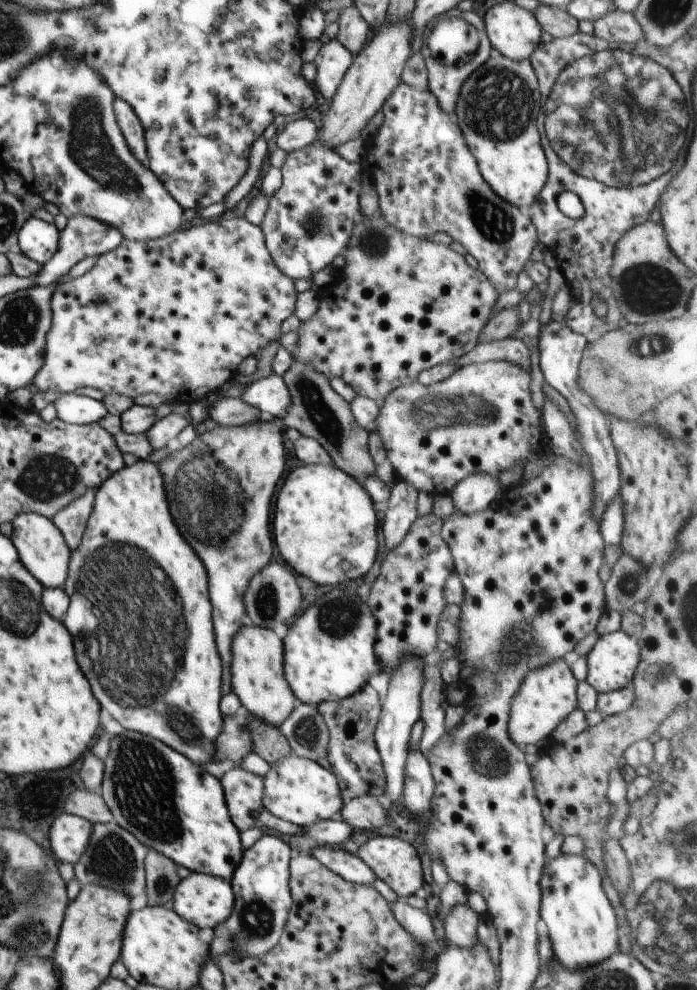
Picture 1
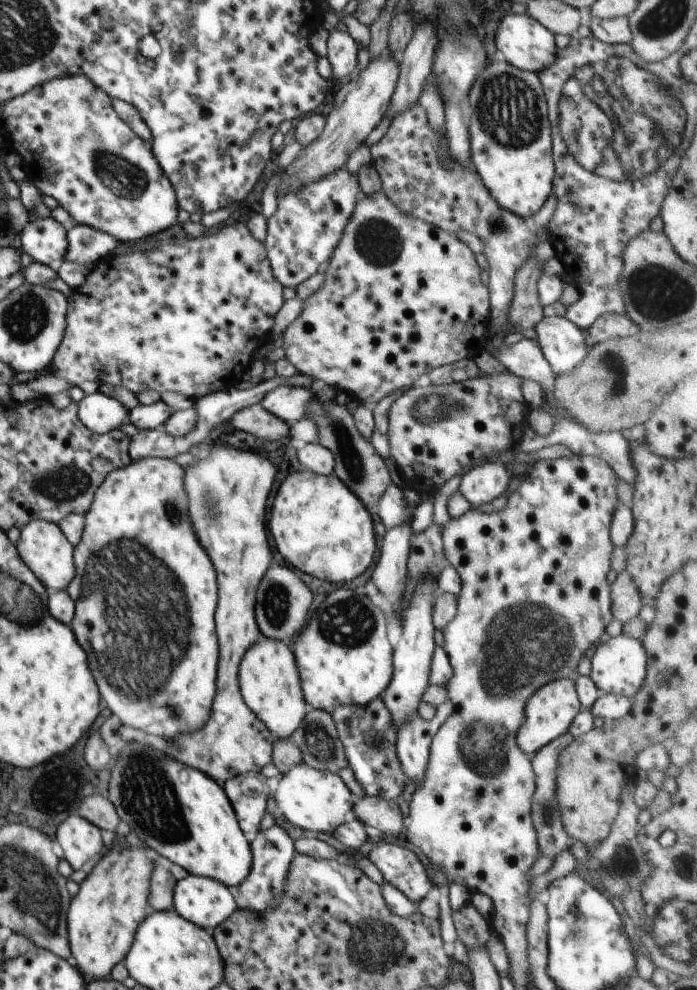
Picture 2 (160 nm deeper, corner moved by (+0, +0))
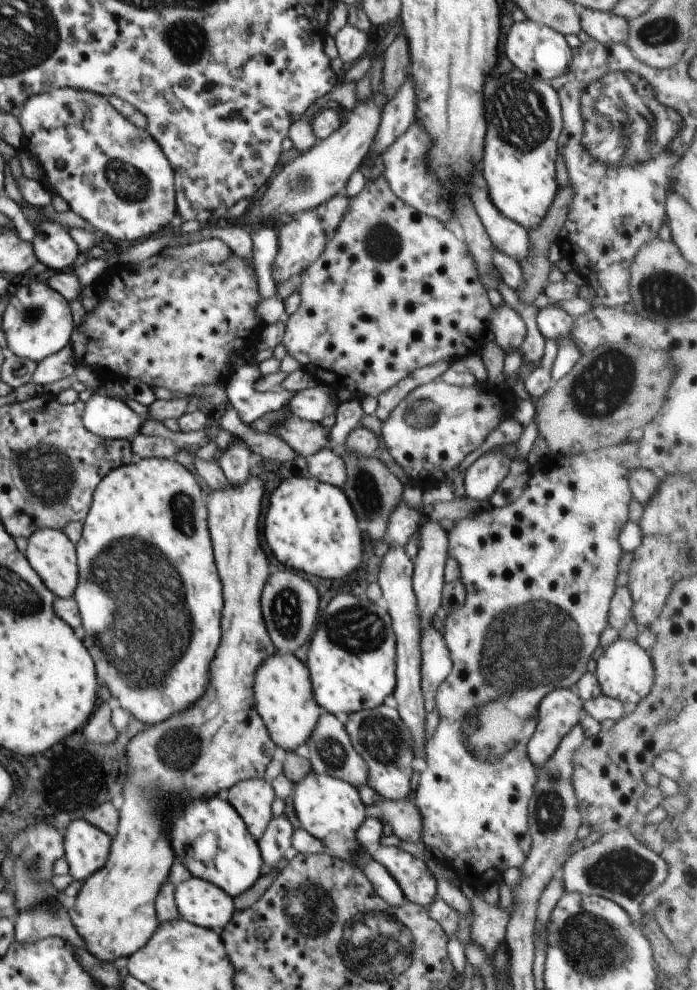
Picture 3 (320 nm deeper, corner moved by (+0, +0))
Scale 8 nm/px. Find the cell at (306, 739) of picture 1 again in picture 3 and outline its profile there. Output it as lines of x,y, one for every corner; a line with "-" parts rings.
332,713
320,715
312,736
307,740
306,746
309,753
307,758
311,760
313,772
349,782
357,789
367,784
369,768
366,761
356,752
351,743
345,724
340,722

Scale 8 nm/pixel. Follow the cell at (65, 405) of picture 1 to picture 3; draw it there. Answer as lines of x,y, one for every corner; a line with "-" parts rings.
93,394
85,402
84,426
105,439
126,439
140,433
144,418
122,399

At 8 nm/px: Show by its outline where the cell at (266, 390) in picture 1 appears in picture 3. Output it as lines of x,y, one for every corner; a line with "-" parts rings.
324,384
310,387
297,392
289,401
289,411
296,419
306,419
312,422
320,422
326,416
335,414
340,401

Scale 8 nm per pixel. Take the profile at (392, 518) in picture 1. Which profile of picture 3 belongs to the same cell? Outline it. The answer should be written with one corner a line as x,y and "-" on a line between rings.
392,545
382,560
377,582
382,590
382,599
387,602
397,640
395,672
397,683
393,696
398,703
397,711
400,718
412,733
415,742
414,754
416,757
422,757
425,754
424,746
427,740
424,731
427,712
424,709
424,694
421,689
421,616
413,589
413,566
413,560
406,556
404,547

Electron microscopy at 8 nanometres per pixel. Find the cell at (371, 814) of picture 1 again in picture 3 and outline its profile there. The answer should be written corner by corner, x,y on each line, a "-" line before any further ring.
409,798
399,801
384,799
377,805
382,817
378,820
383,824
390,824
393,828
393,834
400,840
413,842
420,845
423,832
423,818
420,809
416,803

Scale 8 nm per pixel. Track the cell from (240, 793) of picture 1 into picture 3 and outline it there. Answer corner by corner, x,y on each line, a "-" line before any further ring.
248,779
229,788
227,802
242,817
246,828
258,841
273,817
272,805
275,797
268,780

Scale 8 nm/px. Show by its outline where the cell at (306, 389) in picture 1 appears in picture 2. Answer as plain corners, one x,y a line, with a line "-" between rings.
314,390
312,396
314,398
310,400
311,404
304,416
316,423
319,444
333,453
334,475
360,498
366,509
376,506
376,502
382,498
382,494
392,483
384,459
377,454
371,442
358,432
352,413
340,404
336,404
334,400
327,403
320,402

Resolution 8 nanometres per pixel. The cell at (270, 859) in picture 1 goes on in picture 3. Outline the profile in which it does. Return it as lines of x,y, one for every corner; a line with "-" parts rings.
284,813
272,817
262,838
257,843
263,858
264,869
270,870
274,867
279,869
292,854
291,838
293,827

